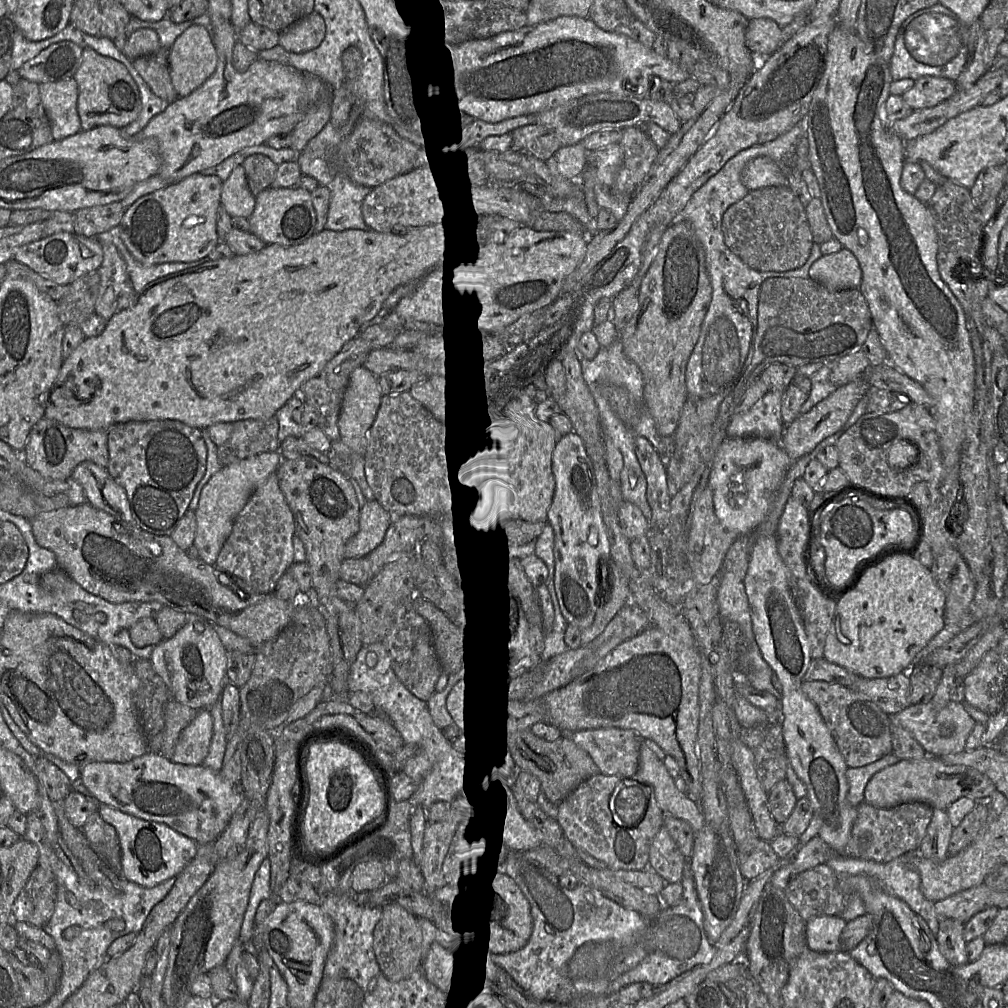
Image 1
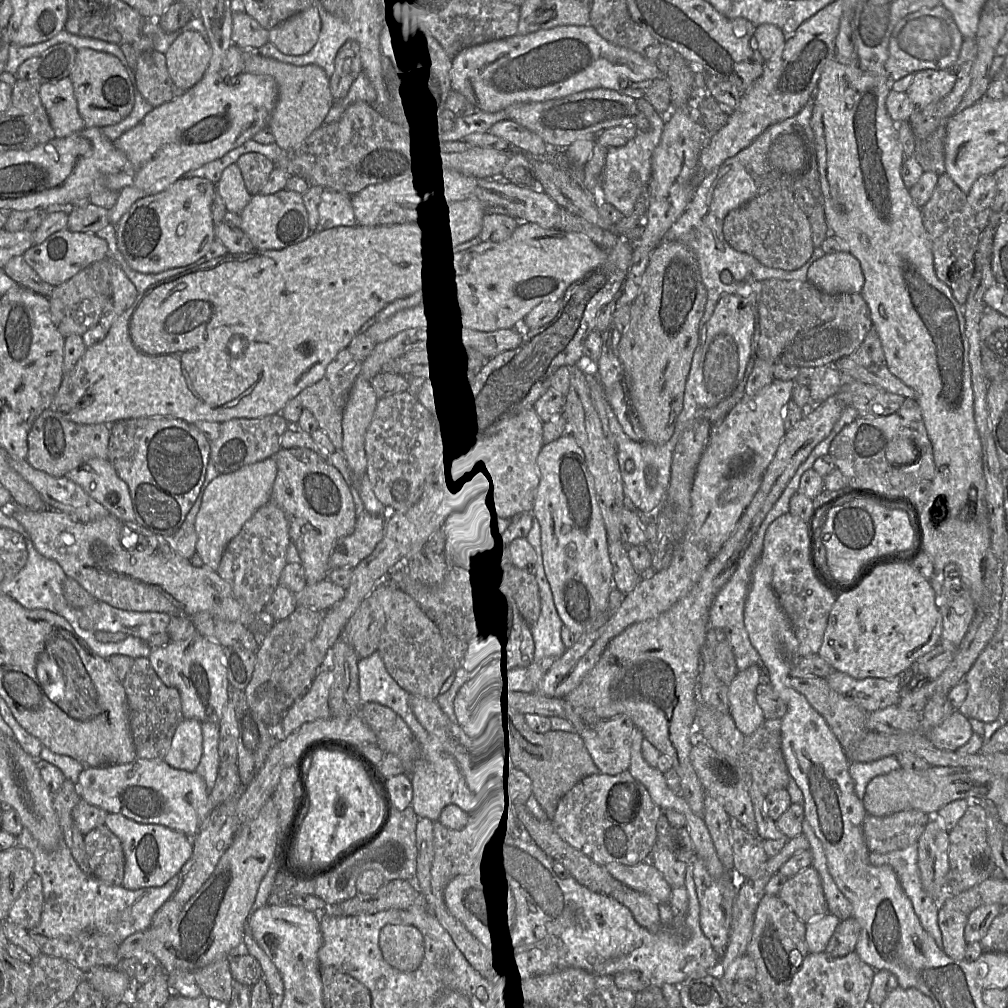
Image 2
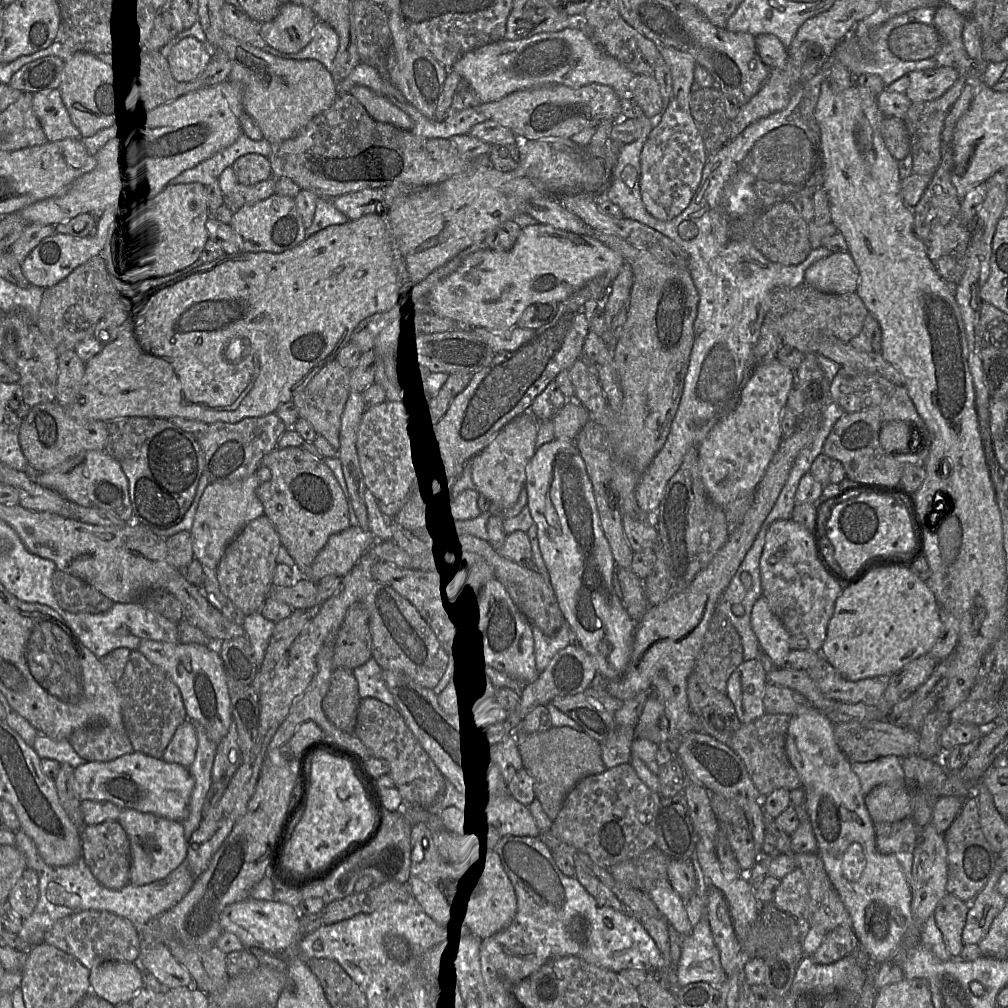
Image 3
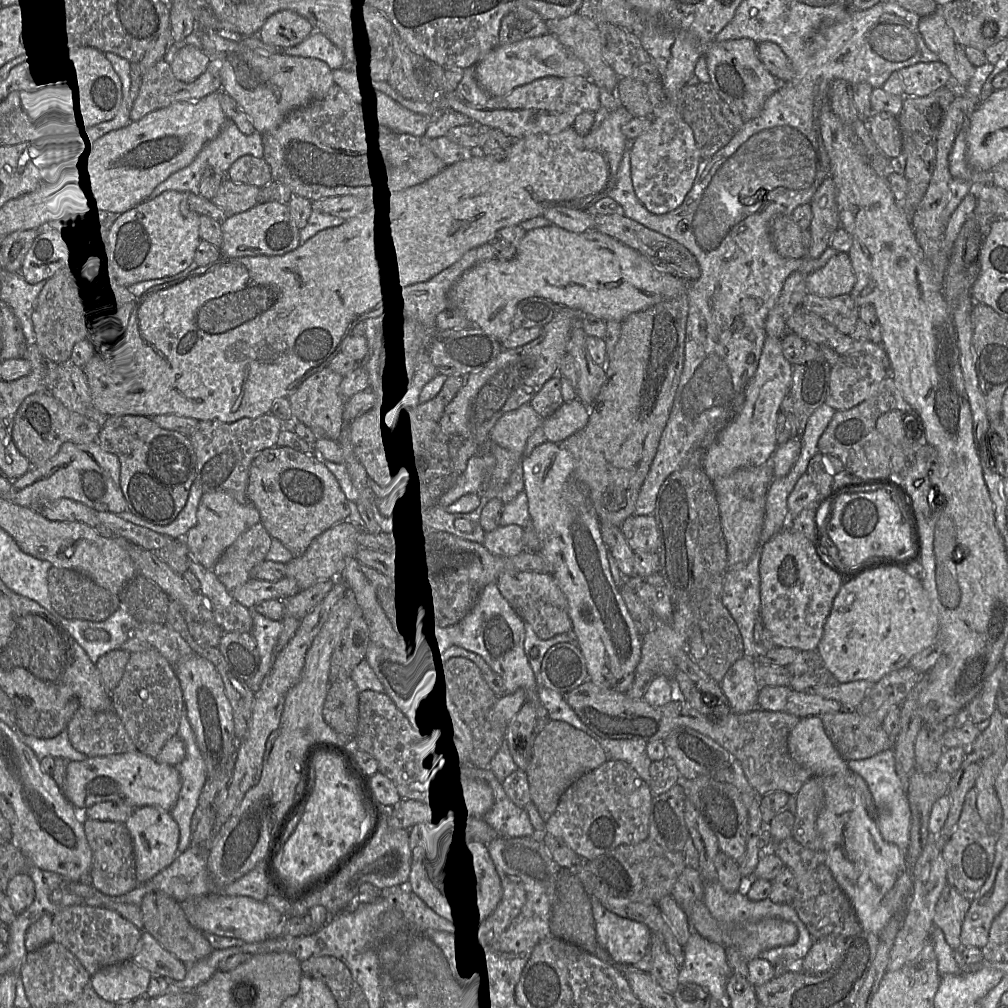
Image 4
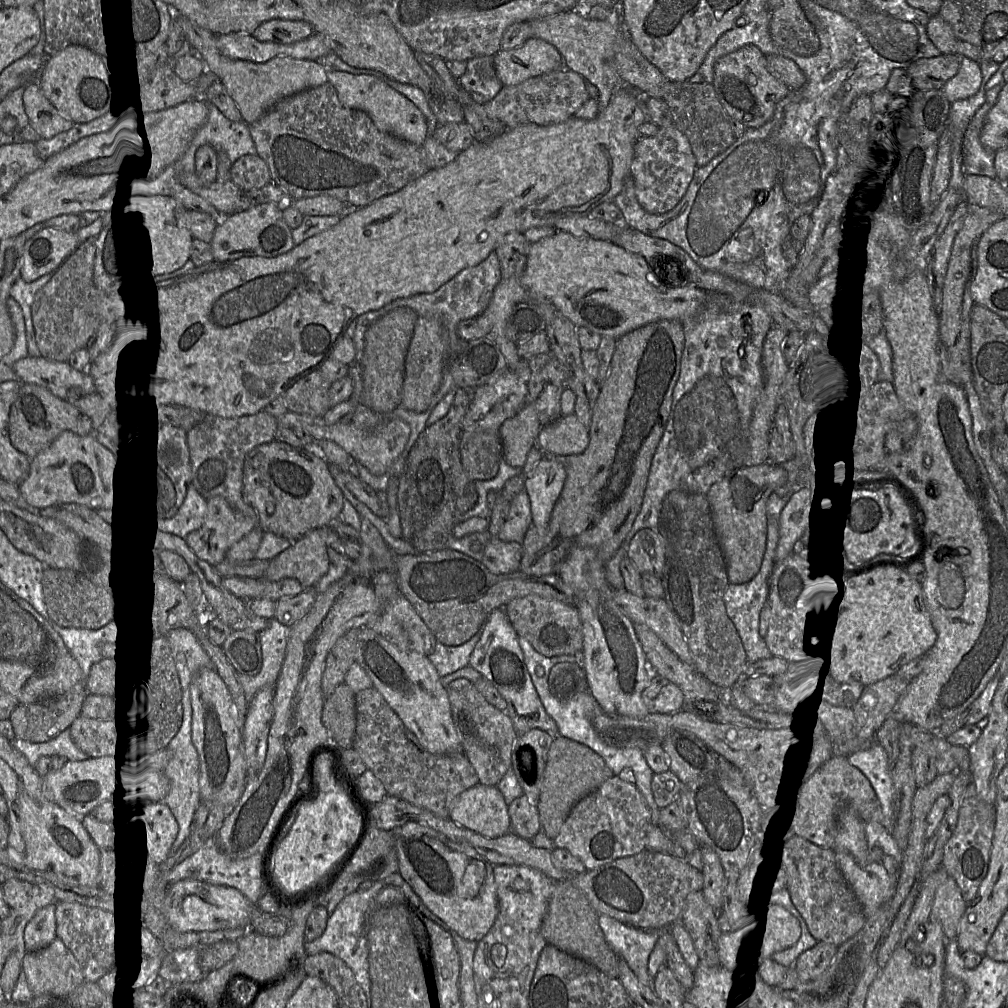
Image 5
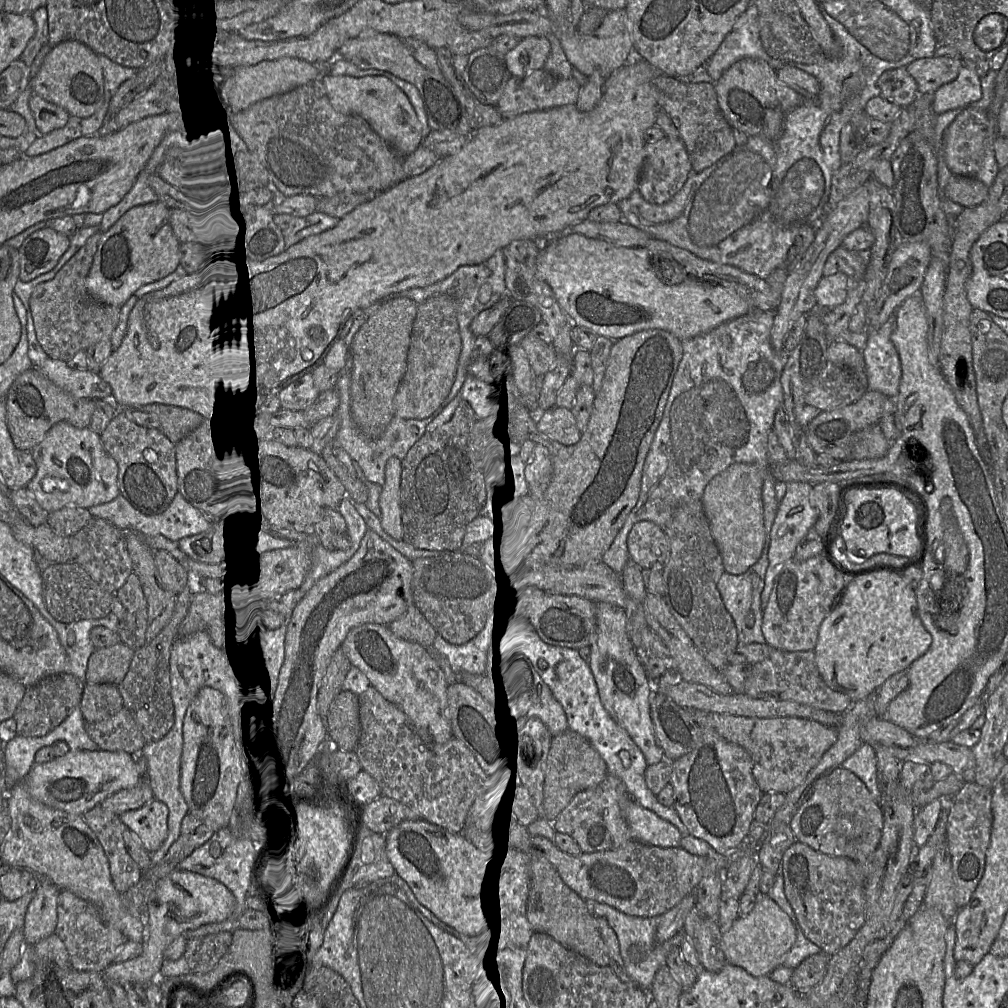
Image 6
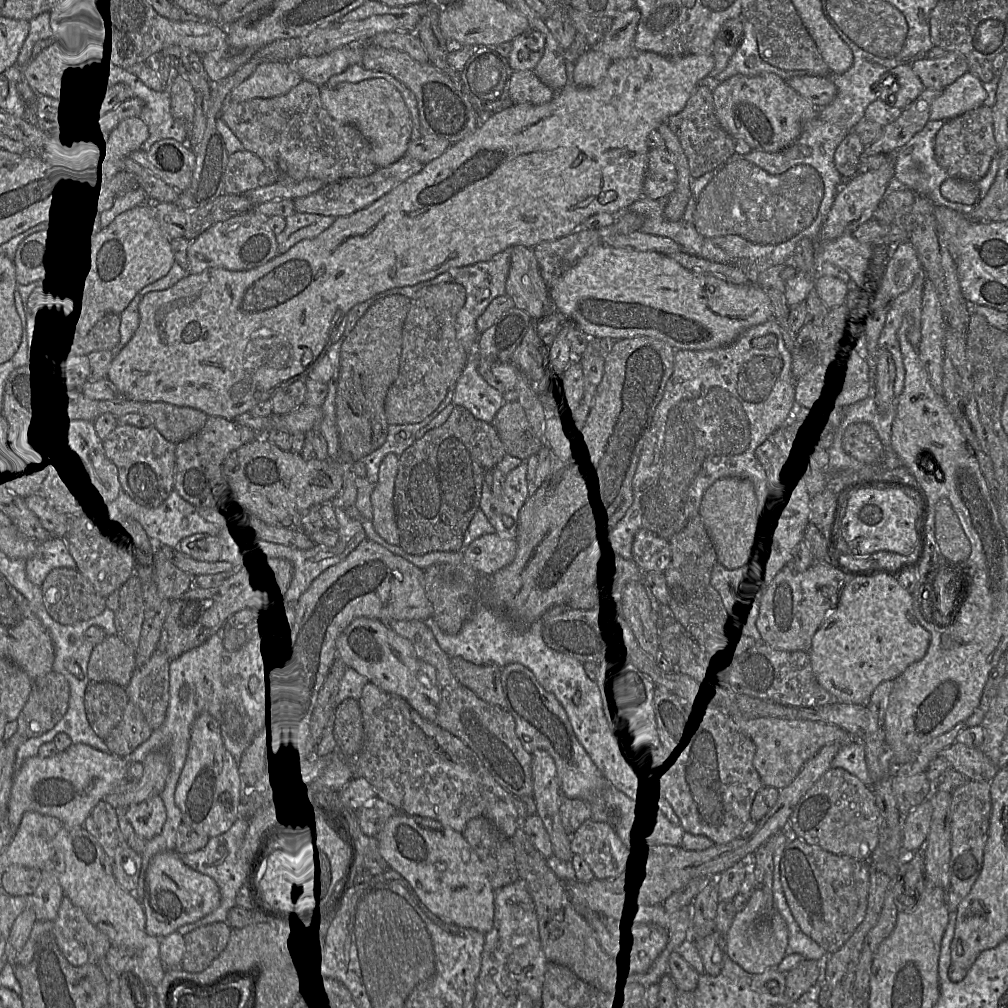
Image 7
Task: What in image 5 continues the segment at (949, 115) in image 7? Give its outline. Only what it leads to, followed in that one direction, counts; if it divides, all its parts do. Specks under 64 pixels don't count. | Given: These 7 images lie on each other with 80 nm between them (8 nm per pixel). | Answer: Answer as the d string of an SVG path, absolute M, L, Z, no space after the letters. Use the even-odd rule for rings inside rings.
M967 57L960 58L960 68L942 88L942 94L953 103L975 95L982 81L980 63Z

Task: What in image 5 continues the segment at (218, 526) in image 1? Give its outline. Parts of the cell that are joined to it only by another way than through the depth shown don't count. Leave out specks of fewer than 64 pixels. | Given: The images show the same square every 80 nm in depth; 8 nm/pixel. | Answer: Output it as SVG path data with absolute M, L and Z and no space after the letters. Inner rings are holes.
M216 496L207 500L207 511L201 528L190 532L184 540L199 559L215 567L224 561L227 551L255 527L259 527L257 520L236 514L223 497Z

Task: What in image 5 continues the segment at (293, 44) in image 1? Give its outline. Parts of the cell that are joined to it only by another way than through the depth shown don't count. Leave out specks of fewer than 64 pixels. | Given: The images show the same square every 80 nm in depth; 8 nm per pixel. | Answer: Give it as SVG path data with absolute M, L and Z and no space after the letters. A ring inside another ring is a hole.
M271 19L263 22L252 36L262 42L294 43L314 33L313 26L305 20Z

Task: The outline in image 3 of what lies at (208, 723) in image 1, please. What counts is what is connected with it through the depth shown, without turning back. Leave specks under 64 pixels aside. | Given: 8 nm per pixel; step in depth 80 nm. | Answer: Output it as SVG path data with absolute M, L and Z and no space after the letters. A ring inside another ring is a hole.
M191 720L183 722L166 747L162 760L189 768L194 762L198 747L195 725Z

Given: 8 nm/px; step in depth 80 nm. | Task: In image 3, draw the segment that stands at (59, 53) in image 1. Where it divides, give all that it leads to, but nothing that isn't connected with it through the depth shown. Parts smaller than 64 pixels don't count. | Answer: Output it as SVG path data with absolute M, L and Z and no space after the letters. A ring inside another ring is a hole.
M46 56L22 66L15 72L9 86L22 92L36 93L58 88L64 72L65 61L57 56Z

